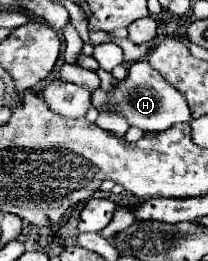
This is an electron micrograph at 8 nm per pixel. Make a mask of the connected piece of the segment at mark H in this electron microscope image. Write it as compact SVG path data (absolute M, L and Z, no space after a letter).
M145 59L131 63L127 77L123 81L117 81L117 85L111 91L95 89L93 107L99 113L107 111L107 113L123 115L131 127L137 127L143 133L161 133L161 131L167 131L175 123L191 121L191 113L189 113L183 93L177 91L173 85L169 85Z

